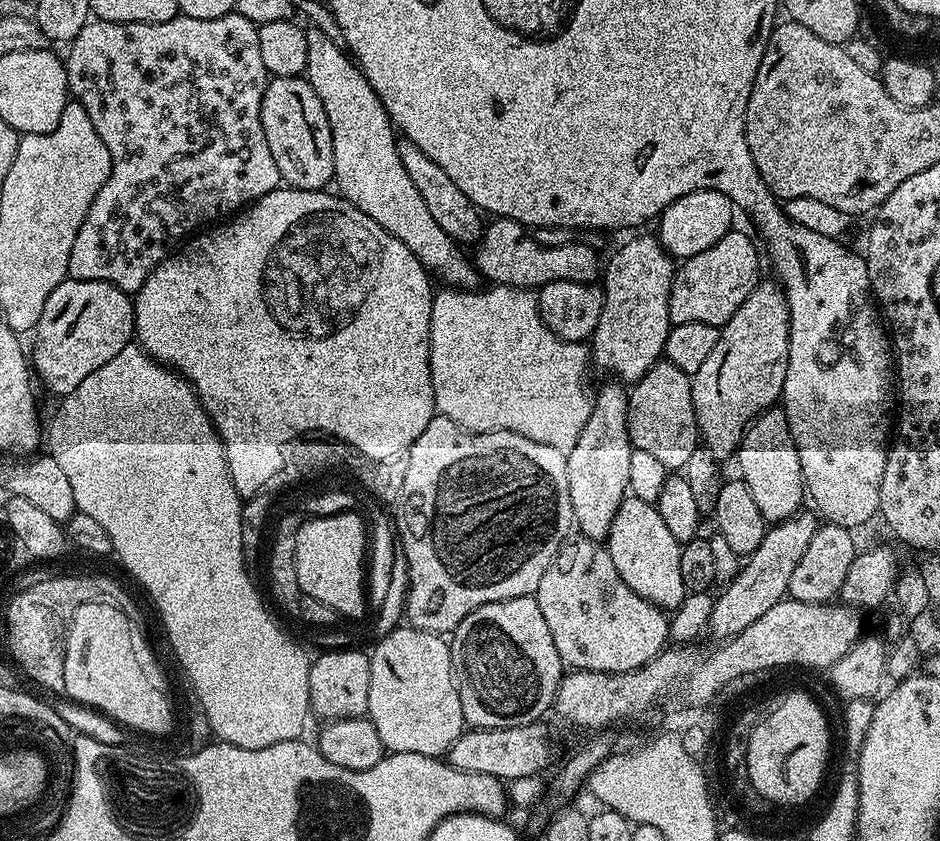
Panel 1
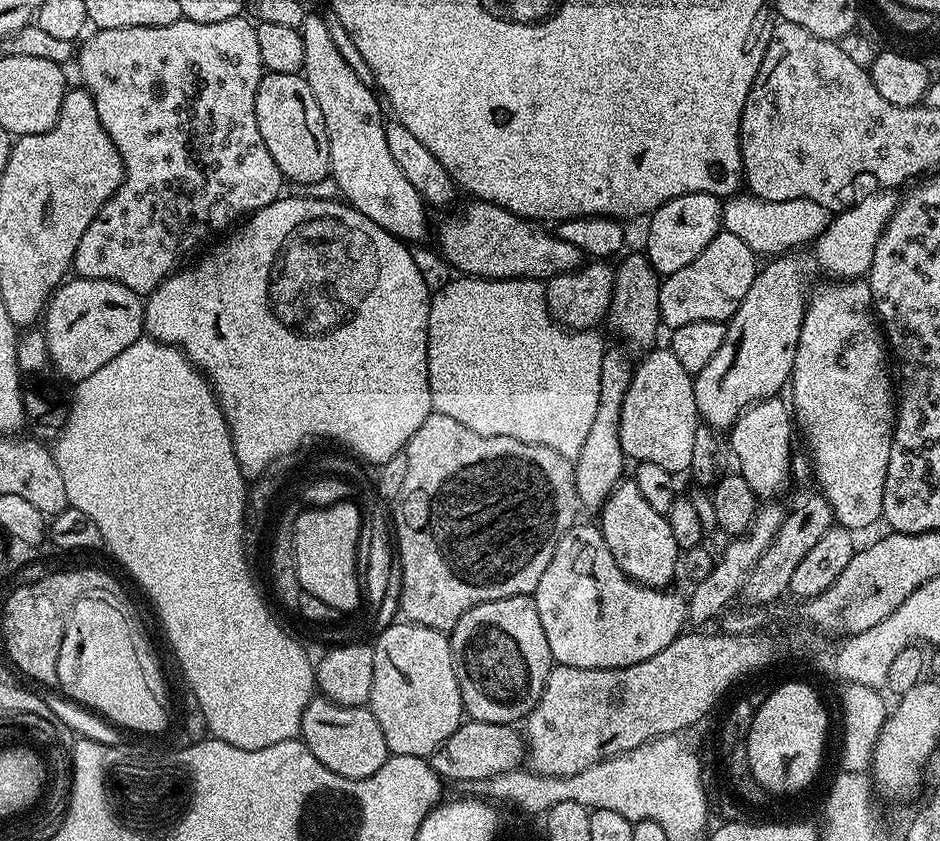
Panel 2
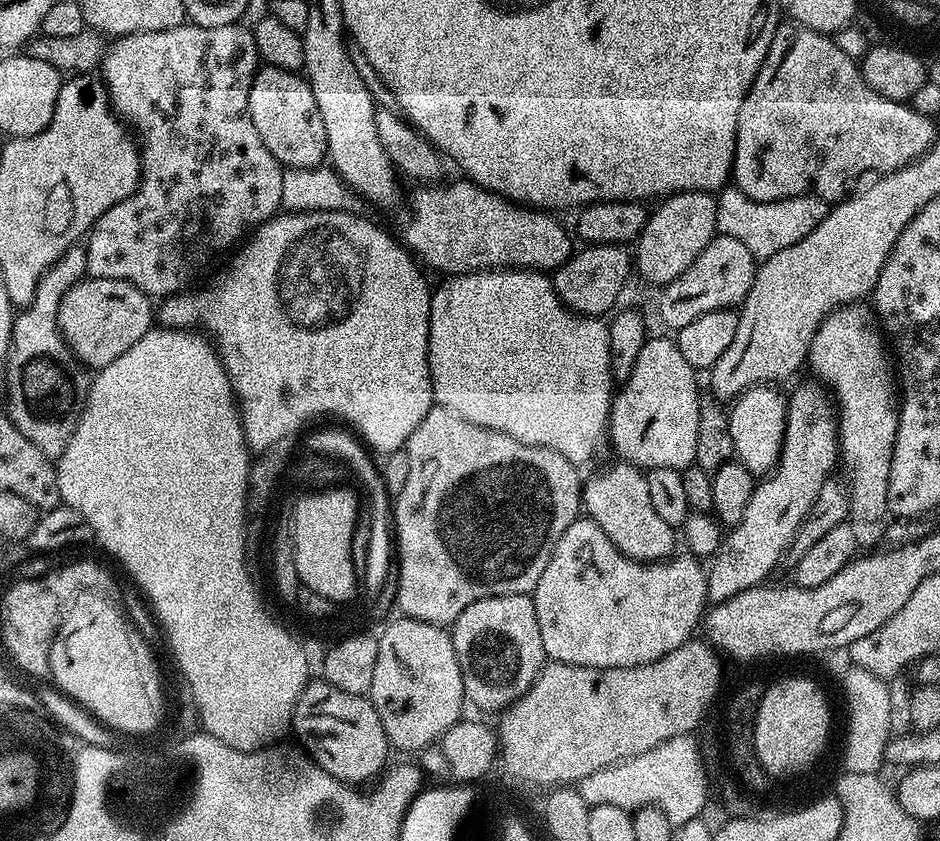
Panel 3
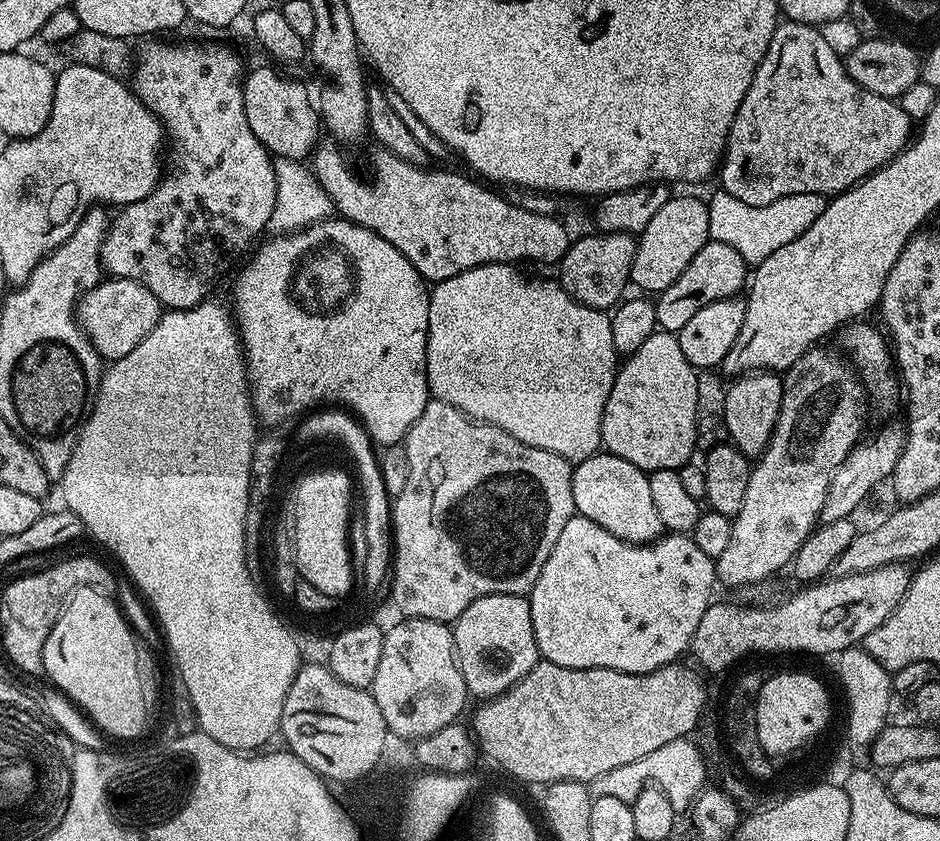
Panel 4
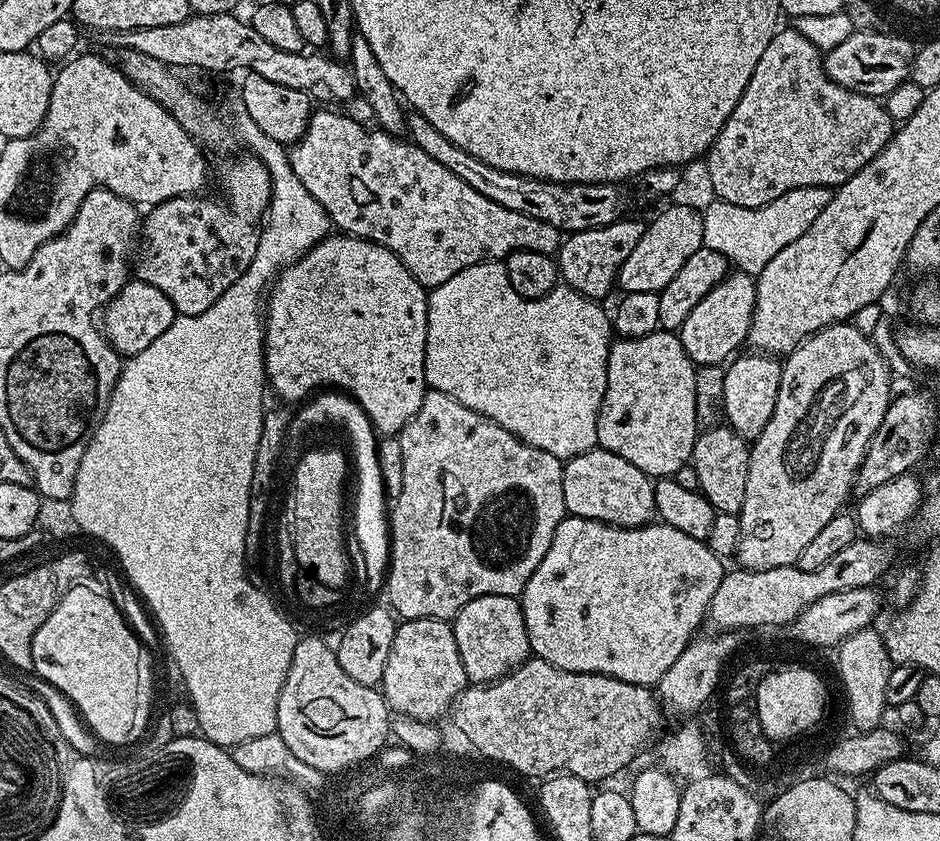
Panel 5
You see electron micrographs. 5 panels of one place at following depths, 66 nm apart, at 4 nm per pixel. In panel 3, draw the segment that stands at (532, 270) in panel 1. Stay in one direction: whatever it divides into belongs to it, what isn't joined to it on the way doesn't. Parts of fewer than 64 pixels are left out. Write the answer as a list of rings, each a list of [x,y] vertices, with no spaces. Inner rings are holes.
[[[467,178],[459,179],[453,184],[440,182],[435,186],[417,187],[417,192],[412,196],[412,209],[409,210],[408,221],[404,224],[402,243],[425,265],[428,263],[434,271],[444,272],[445,277],[506,268],[527,268],[548,274],[561,268],[571,258],[574,245],[568,237],[567,230],[552,217],[555,215],[544,210],[521,206],[496,192],[472,183]]]

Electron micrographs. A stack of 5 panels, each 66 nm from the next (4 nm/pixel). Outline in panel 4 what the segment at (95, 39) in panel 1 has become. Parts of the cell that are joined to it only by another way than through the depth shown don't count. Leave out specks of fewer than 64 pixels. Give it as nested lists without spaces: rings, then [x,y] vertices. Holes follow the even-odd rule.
[[[156,42],[145,43],[148,45],[141,52],[139,50],[138,55],[135,57],[134,71],[130,76],[130,87],[136,93],[136,97],[164,125],[166,140],[170,148],[172,144],[172,164],[176,169],[169,176],[167,173],[149,196],[133,204],[125,204],[117,211],[120,212],[117,216],[115,213],[106,238],[102,242],[100,262],[103,271],[109,277],[117,280],[133,280],[142,286],[146,286],[146,290],[150,290],[150,294],[154,294],[154,298],[158,298],[158,302],[165,309],[197,308],[199,304],[204,303],[205,300],[213,295],[212,287],[232,267],[235,269],[253,251],[257,241],[265,235],[268,223],[270,222],[270,214],[274,214],[274,198],[278,195],[278,182],[274,180],[274,166],[272,165],[274,157],[267,148],[262,146],[262,142],[258,142],[254,130],[250,130],[250,122],[246,122],[246,106],[244,105],[246,67],[244,68],[244,64],[240,61],[238,53],[231,52],[228,48],[183,48],[180,44],[152,43]]]

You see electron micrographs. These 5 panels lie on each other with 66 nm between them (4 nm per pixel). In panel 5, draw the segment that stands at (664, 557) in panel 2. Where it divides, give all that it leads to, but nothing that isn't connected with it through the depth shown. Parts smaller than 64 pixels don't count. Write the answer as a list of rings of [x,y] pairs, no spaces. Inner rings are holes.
[[[597,446],[588,452],[563,461],[563,466],[562,498],[567,515],[581,516],[591,520],[605,520],[607,524],[616,524],[620,528],[641,528],[644,524],[653,523],[656,516],[656,503],[654,502],[656,485],[653,477],[638,470],[638,466],[633,466],[631,462],[626,462],[626,458],[618,458],[618,454]]]

